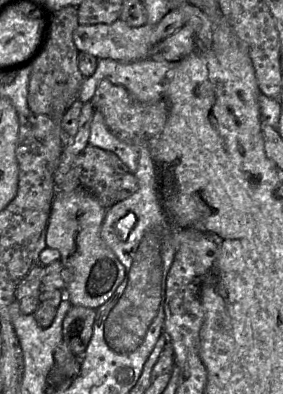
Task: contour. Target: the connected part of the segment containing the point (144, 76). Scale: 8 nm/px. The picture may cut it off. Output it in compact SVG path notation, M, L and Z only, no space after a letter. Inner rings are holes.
M149 57L130 63L118 62L113 59L98 59L98 65L94 74L83 79L78 100L83 103L90 102L100 82L104 79L109 79L114 84L125 87L138 102L153 104L165 98L166 81L175 64L168 61L153 60Z

